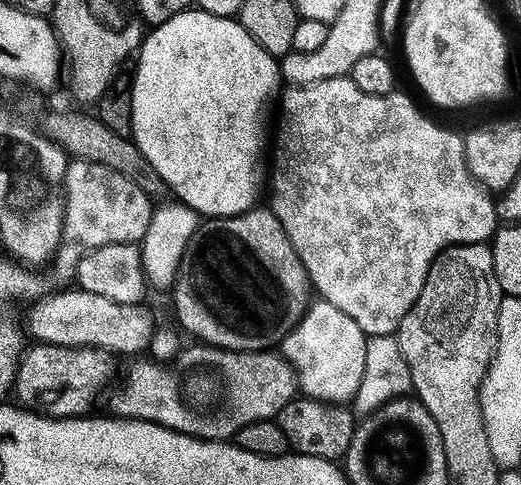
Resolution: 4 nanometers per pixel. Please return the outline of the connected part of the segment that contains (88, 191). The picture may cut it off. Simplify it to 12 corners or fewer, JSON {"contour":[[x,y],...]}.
{"contour":[[94,161],[66,165],[53,267],[145,238],[152,200]]}

